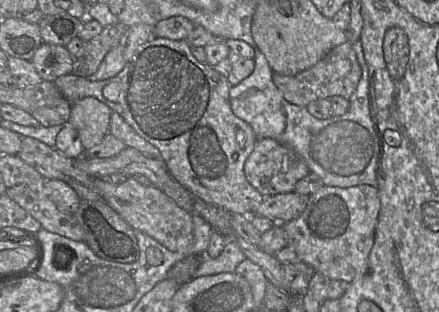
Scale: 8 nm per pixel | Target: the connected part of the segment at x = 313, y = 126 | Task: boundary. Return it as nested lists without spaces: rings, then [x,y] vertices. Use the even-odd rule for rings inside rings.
[[[360,40],[352,44],[362,70],[361,79],[352,97],[350,107],[341,116],[318,119],[312,116],[306,106],[289,103],[272,80],[271,69],[264,55],[255,55],[255,68],[248,77],[230,87],[230,105],[233,113],[247,122],[258,138],[272,138],[292,148],[305,161],[310,172],[317,174],[325,186],[349,188],[358,185],[370,185],[377,188],[377,167],[379,163],[380,139],[369,108],[369,73]]]

